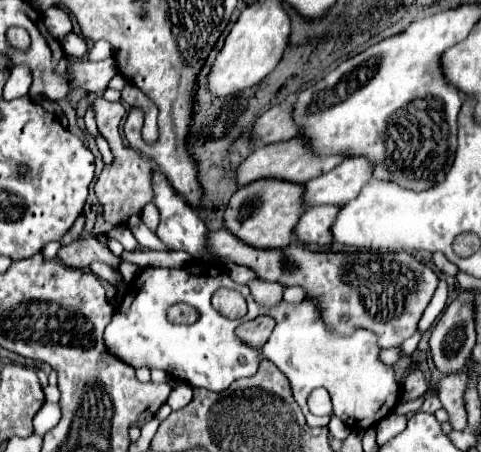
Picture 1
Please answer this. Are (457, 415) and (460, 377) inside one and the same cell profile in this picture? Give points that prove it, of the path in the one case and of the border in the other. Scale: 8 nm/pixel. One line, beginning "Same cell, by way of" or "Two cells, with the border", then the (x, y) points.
Same cell, by way of (450, 406)

